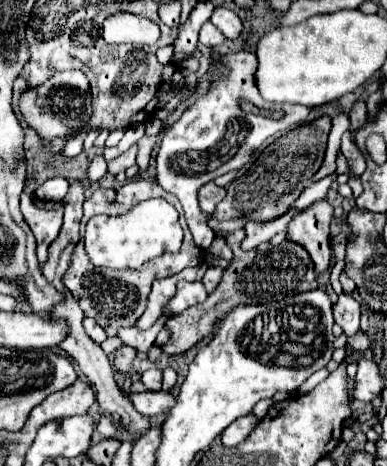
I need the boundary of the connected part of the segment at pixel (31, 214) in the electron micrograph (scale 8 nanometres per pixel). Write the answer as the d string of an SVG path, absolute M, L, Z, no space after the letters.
M23 190L21 192L21 212L25 216L25 222L29 224L29 228L33 230L37 238L39 264L45 264L49 256L49 246L59 236L59 230L61 230L63 204L49 202L49 200L37 200Z

